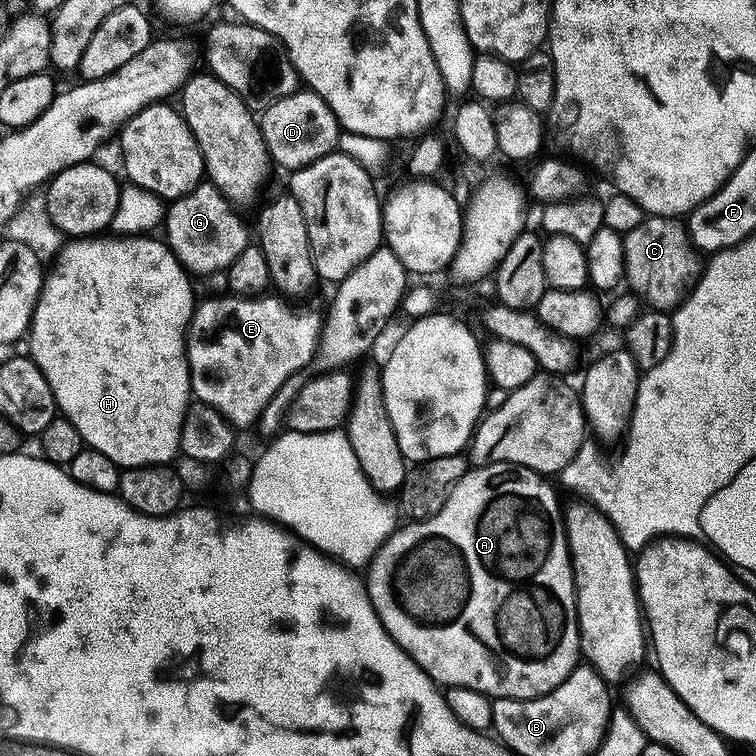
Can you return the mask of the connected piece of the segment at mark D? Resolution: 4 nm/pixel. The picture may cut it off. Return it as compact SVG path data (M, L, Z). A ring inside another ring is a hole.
M297 90L294 94L278 98L278 102L259 113L258 123L271 163L281 164L287 170L305 168L337 151L342 133L330 106L326 106L321 96L311 90Z

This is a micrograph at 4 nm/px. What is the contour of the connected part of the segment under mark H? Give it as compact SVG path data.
M97 234L91 238L76 238L60 252L56 265L47 269L44 284L40 288L40 297L36 309L32 311L32 323L26 333L27 351L30 359L42 370L46 382L50 382L50 390L56 399L59 415L68 420L82 434L85 445L110 458L123 470L141 468L147 464L171 465L180 452L180 435L182 422L193 399L192 379L188 373L188 323L192 320L194 299L192 300L192 284L189 273L180 264L180 259L172 252L163 239L155 240L152 234L138 236L122 236L119 234Z

